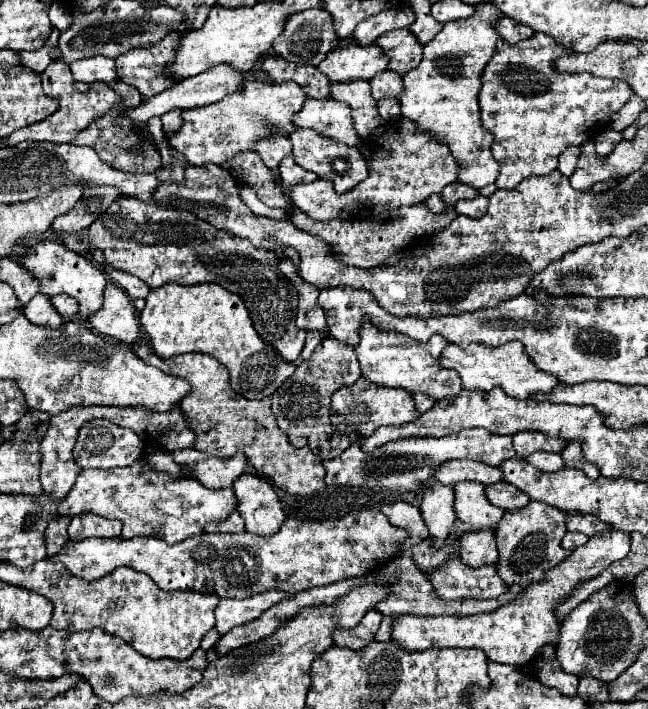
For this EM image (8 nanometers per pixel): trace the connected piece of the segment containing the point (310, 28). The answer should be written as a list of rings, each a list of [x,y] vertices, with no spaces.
[[[304,10],[288,18],[286,30],[274,40],[274,52],[294,64],[318,66],[338,46],[334,24],[326,10]]]

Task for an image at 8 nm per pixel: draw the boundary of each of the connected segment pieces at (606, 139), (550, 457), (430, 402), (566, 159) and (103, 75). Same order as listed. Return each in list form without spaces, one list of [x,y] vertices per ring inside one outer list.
[[[606,128],[602,134],[598,134],[598,136],[594,138],[598,156],[610,154],[612,148],[614,148],[614,144],[618,144],[620,140],[622,140],[622,134],[620,134],[620,132],[616,132],[616,130],[612,130],[612,128]]]
[[[534,452],[530,456],[524,458],[528,464],[532,464],[534,468],[542,470],[542,472],[556,472],[564,468],[562,456],[560,454],[552,454],[552,452]]]
[[[418,392],[418,394],[414,394],[414,402],[416,402],[416,410],[420,412],[420,414],[424,414],[424,412],[428,412],[432,406],[434,406],[434,398],[430,398],[428,394],[422,394],[422,392]]]
[[[572,146],[572,148],[566,148],[566,150],[560,154],[558,170],[560,170],[564,176],[572,176],[572,172],[576,170],[576,162],[578,162],[578,156],[580,156],[580,148],[582,148],[582,146]]]
[[[92,56],[82,62],[76,62],[70,66],[72,76],[76,82],[114,82],[116,80],[116,68],[114,60],[104,56]]]

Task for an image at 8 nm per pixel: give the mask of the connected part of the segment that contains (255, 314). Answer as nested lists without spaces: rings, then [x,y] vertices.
[[[126,196],[114,200],[88,228],[88,234],[90,246],[102,252],[108,266],[144,280],[150,288],[164,286],[166,282],[214,282],[228,292],[238,294],[244,300],[260,338],[272,344],[288,362],[298,360],[306,338],[306,332],[298,330],[294,324],[298,290],[284,274],[280,274],[280,260],[274,252],[254,248],[244,238],[216,230],[210,222],[200,220],[190,210],[146,206],[144,202]]]

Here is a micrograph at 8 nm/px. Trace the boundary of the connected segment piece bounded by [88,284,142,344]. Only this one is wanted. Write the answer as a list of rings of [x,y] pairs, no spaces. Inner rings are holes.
[[[112,284],[106,286],[104,290],[102,310],[98,310],[98,314],[92,314],[88,322],[98,332],[126,344],[134,344],[142,336],[134,302],[128,298],[128,294],[122,288]]]

